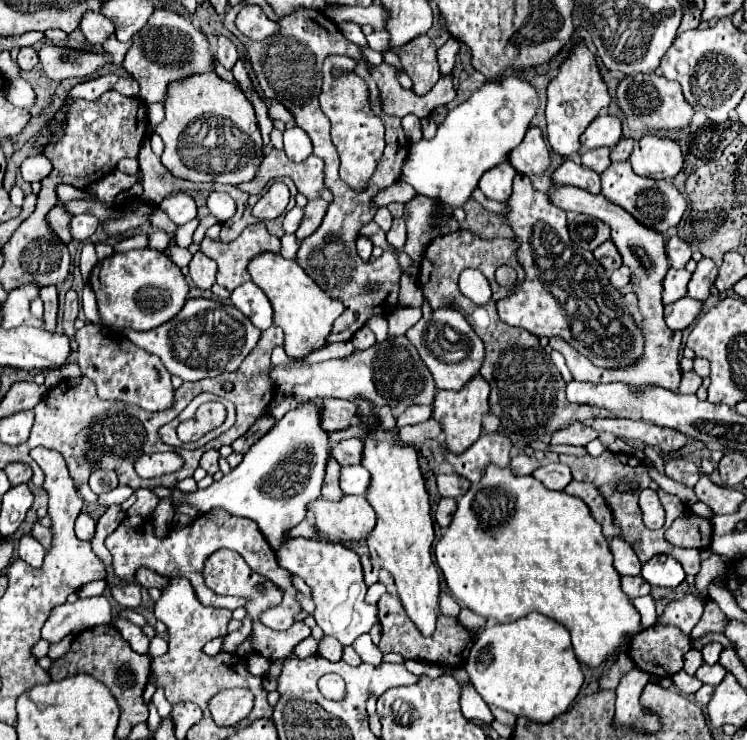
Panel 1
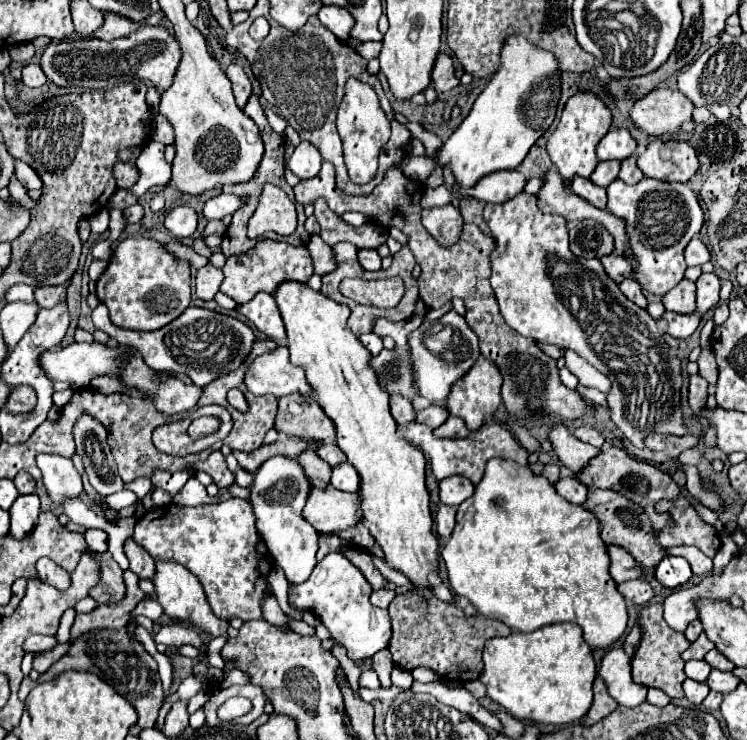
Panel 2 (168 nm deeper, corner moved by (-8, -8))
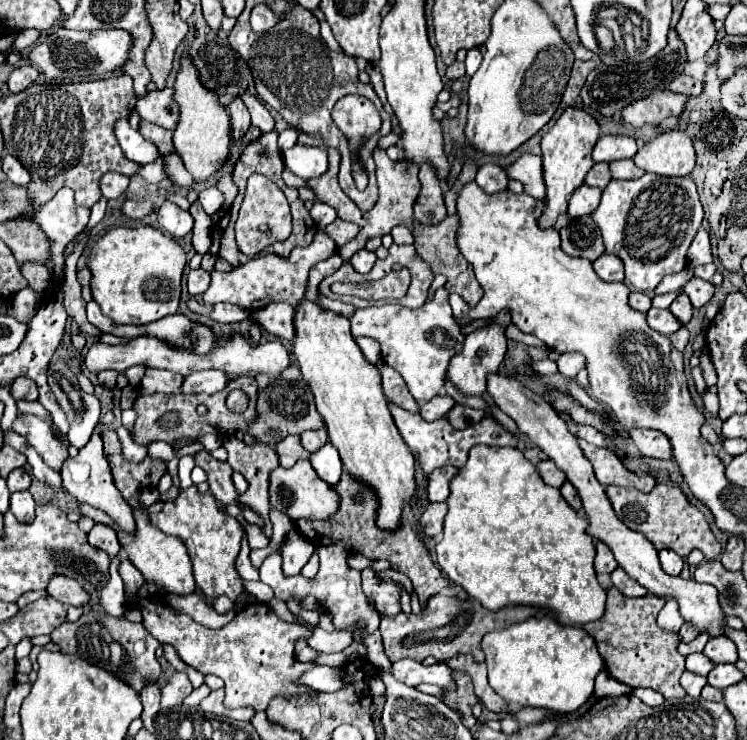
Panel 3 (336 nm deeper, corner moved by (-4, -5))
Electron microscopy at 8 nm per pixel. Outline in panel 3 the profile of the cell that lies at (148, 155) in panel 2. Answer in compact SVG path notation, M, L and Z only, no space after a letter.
M120 118L114 124L114 134L125 156L136 163L147 164L158 158L156 146L148 142L138 130L134 130L128 122L128 118Z

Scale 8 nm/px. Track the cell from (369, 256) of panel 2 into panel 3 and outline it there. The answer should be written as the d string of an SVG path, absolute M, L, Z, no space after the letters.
M360 250L360 252L356 252L356 254L350 258L350 264L352 264L354 270L360 272L360 274L368 274L368 272L372 270L374 262L376 262L376 254L370 252L370 250Z

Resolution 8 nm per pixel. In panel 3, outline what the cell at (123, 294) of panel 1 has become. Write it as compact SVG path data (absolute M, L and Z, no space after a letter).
M152 226L108 230L90 250L86 266L92 272L92 298L104 316L116 324L150 324L172 316L180 304L180 278L186 252L170 236Z

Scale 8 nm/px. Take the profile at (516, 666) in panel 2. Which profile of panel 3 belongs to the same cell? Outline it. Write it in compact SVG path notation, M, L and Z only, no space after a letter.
M552 616L526 618L504 630L490 632L482 640L488 664L488 682L504 700L546 708L554 712L576 712L594 692L594 680L604 670L604 660L594 636L578 626L566 626Z

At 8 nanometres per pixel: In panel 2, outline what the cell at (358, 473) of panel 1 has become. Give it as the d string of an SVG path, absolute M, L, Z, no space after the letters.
M342 463L338 467L332 467L332 485L340 491L358 493L360 491L360 475L350 463Z

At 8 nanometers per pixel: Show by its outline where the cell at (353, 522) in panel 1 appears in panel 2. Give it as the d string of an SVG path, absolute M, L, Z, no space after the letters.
M332 485L328 489L312 487L302 515L322 533L338 533L356 527L364 519L360 511L360 495L338 491Z

